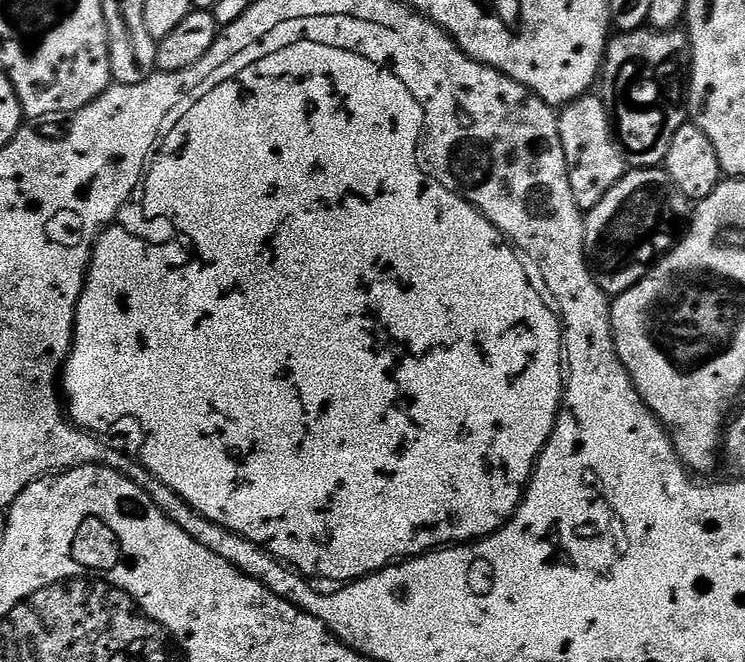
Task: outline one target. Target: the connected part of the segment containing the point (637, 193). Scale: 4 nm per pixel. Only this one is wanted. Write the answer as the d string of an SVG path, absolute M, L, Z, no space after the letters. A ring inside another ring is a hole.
M663 167L634 168L584 218L584 256L598 286L609 298L621 296L642 282L652 265L680 239L694 211Z

